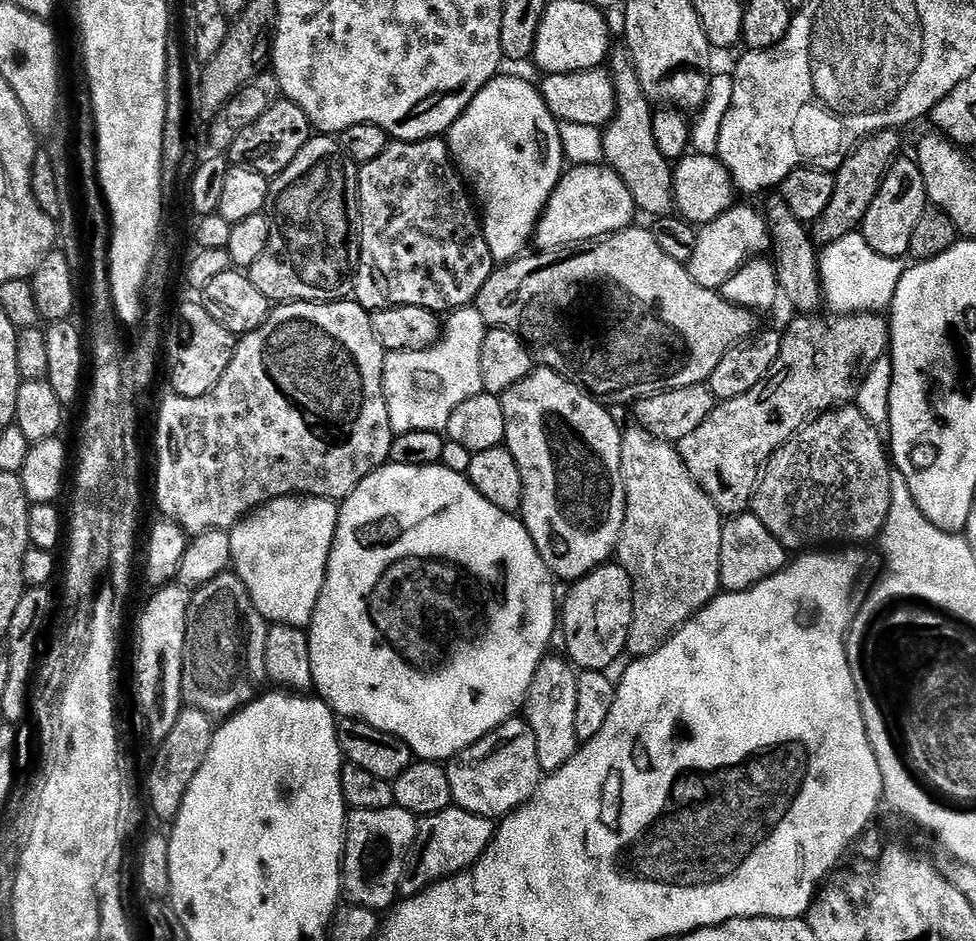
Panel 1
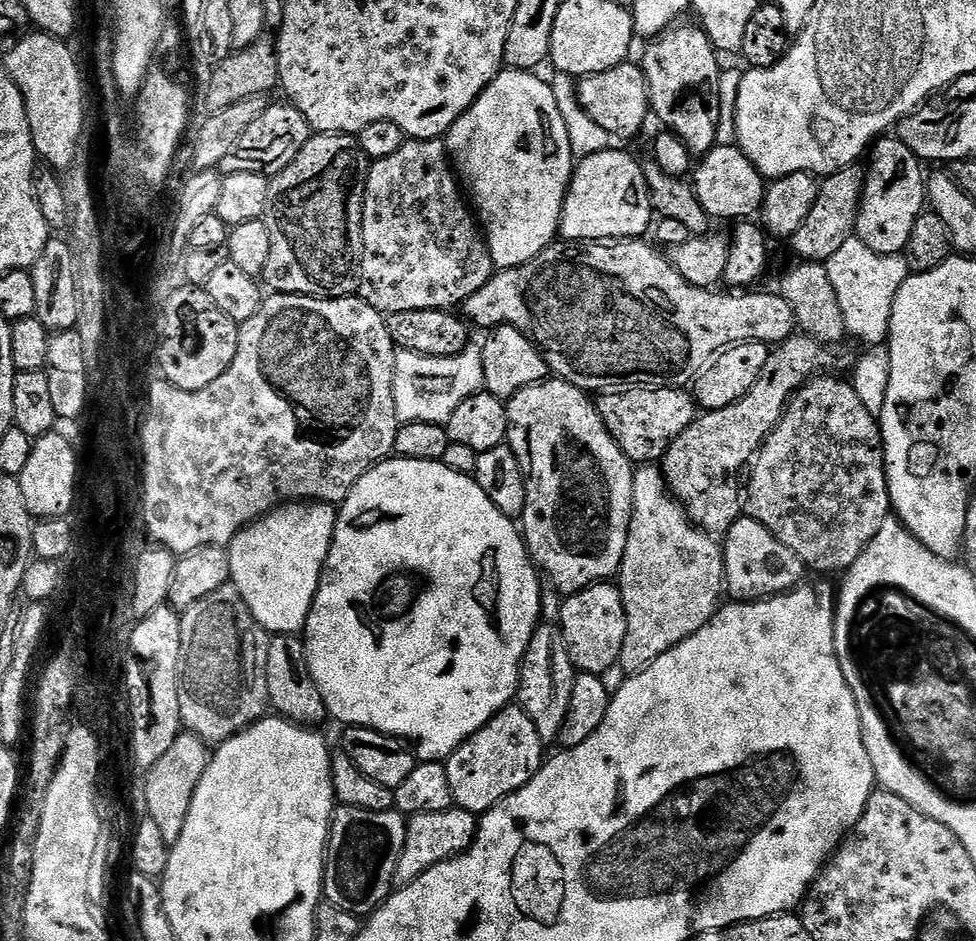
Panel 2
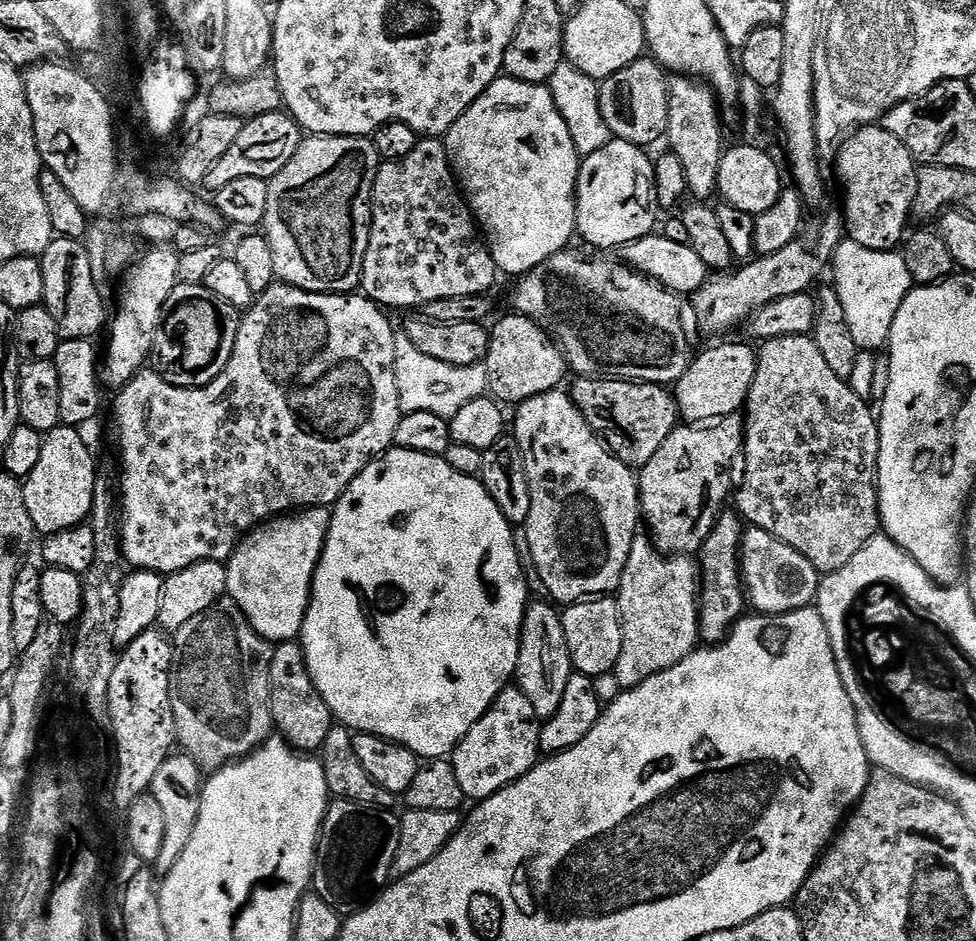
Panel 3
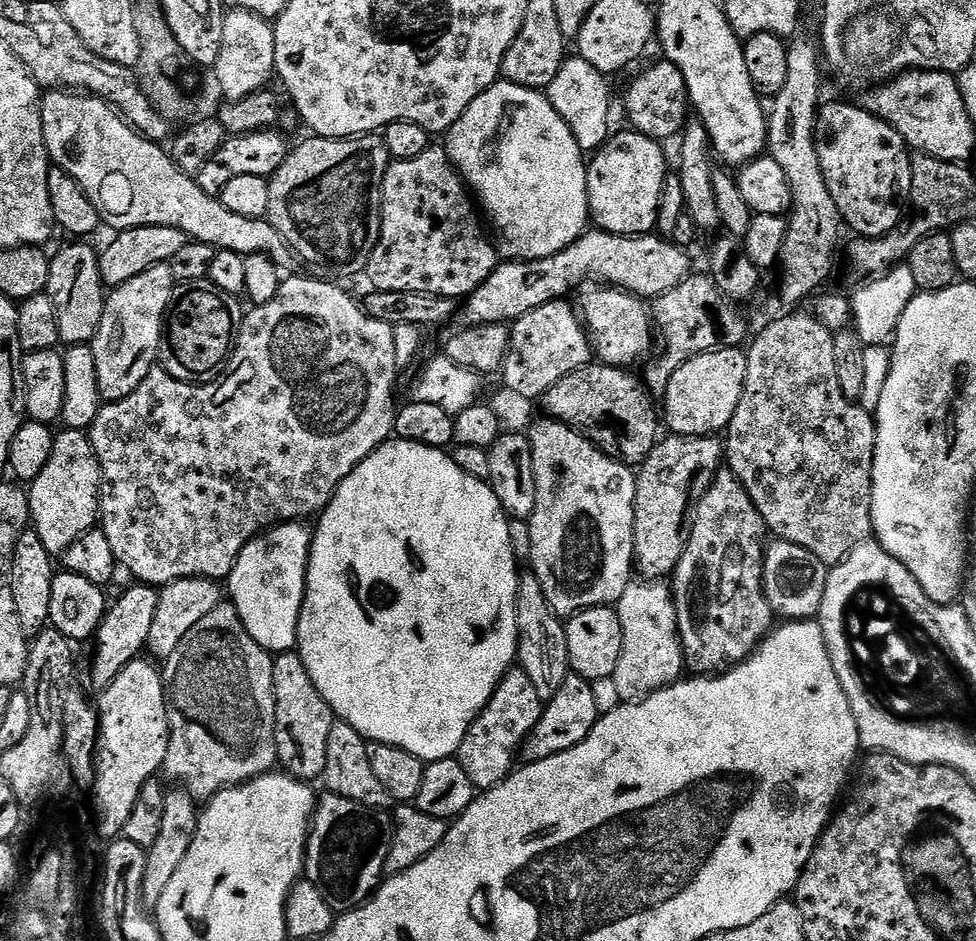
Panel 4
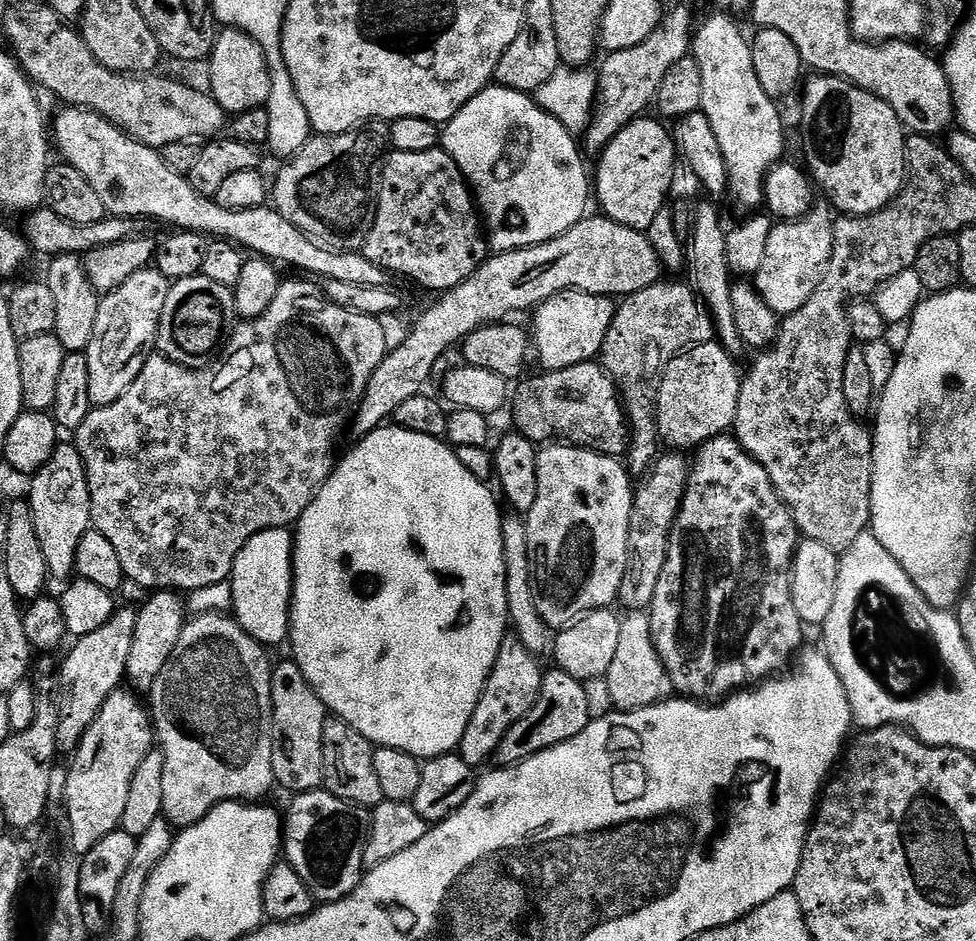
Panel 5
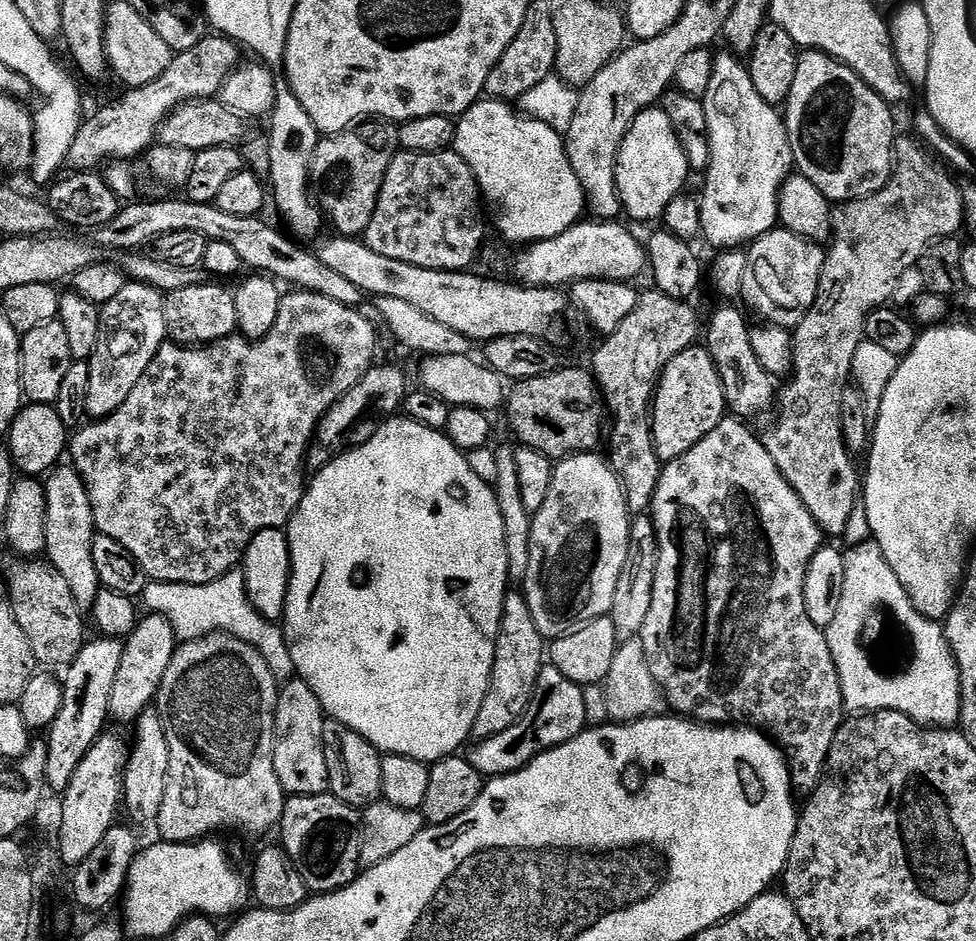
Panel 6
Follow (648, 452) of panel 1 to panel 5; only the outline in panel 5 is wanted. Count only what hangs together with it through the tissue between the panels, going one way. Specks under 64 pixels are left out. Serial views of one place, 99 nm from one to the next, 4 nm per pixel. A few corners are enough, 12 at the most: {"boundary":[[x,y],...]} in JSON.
{"boundary":[[644,610],[620,622],[606,677],[611,707],[633,712],[673,695]]}

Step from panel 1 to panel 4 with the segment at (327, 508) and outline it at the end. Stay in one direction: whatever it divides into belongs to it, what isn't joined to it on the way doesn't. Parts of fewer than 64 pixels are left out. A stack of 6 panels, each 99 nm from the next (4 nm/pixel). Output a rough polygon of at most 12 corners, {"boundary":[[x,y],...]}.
{"boundary":[[313,529],[261,532],[226,581],[246,634],[296,648]]}

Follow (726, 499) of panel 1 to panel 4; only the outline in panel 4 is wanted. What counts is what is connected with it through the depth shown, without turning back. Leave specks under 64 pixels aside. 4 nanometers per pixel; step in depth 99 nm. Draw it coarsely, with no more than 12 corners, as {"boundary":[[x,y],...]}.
{"boundary":[[668,434],[639,465],[634,568],[663,581],[725,460],[719,435]]}

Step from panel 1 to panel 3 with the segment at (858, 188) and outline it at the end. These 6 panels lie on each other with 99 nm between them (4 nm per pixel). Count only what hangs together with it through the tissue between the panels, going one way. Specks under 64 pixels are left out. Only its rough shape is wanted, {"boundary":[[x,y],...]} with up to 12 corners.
{"boundary":[[828,212],[778,254],[709,275],[690,297],[706,335],[807,293],[846,238]]}

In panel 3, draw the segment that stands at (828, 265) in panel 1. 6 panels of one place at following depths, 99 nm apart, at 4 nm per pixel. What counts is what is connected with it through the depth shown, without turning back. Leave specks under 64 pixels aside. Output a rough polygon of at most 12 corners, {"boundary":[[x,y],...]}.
{"boundary":[[845,238],[830,272],[861,351],[849,384],[873,397],[877,361],[914,287],[899,251]]}

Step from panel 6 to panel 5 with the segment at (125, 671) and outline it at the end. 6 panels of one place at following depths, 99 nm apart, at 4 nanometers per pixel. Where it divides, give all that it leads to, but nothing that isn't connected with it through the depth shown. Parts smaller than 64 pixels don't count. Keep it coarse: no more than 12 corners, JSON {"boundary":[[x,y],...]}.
{"boundary":[[153,591],[139,605],[127,683],[151,693],[182,638],[186,600]]}

